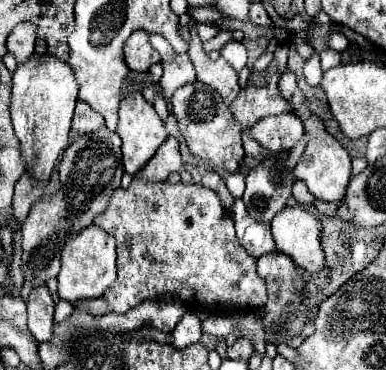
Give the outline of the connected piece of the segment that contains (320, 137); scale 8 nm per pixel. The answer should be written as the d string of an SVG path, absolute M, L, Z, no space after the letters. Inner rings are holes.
M312 115L308 121L304 121L304 131L308 135L308 145L296 165L298 179L302 179L312 195L322 201L340 201L344 197L346 185L350 181L350 155L348 151L326 131L320 117Z

